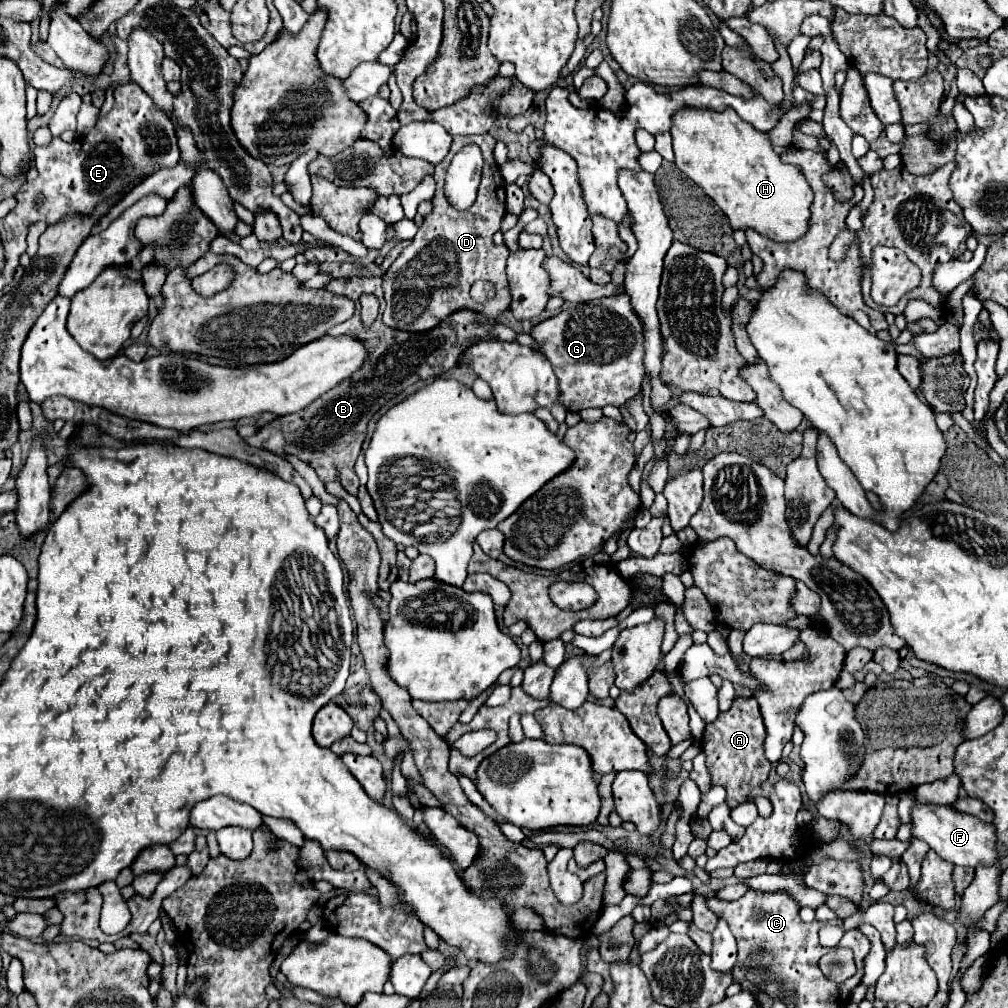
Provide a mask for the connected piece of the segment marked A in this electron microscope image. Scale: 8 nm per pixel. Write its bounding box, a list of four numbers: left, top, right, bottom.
[701,696,771,808]

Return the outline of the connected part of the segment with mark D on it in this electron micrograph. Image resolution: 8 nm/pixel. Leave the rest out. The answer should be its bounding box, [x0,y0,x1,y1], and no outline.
[383,134,511,332]

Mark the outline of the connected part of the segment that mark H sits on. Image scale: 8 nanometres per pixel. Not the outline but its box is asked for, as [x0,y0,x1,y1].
[673,108,813,242]

